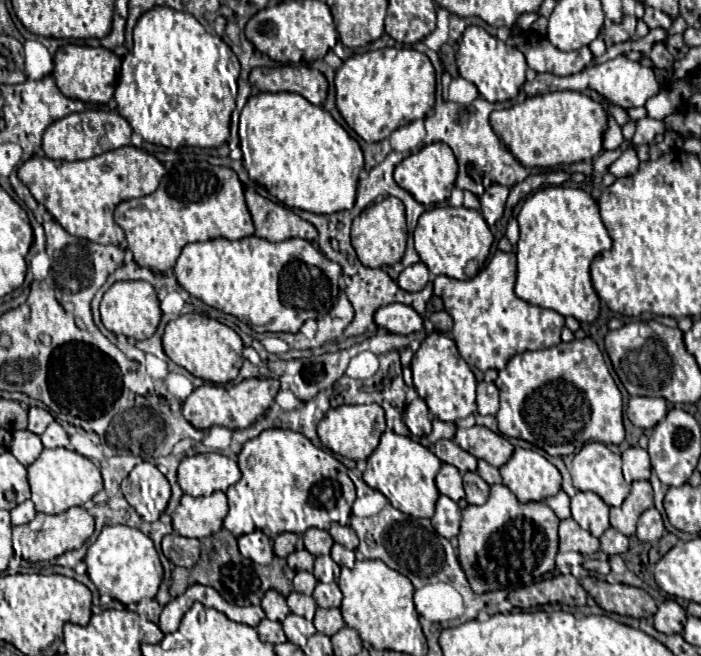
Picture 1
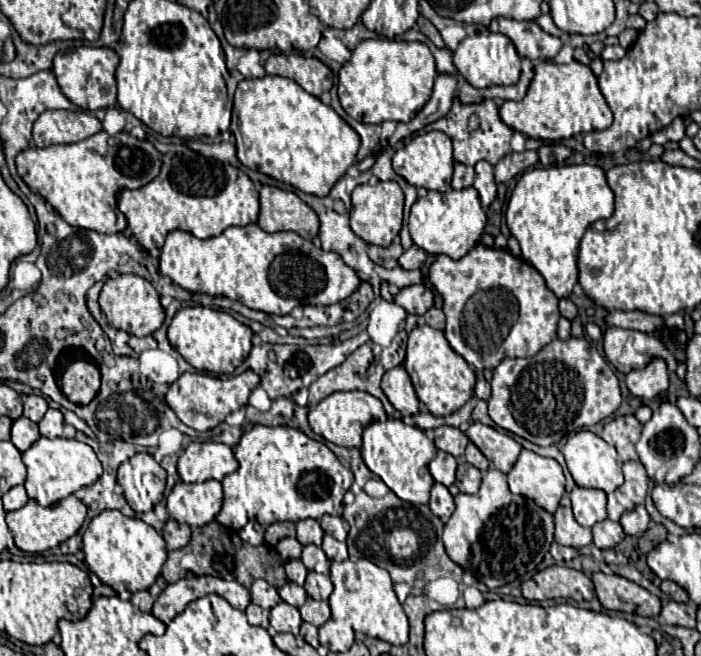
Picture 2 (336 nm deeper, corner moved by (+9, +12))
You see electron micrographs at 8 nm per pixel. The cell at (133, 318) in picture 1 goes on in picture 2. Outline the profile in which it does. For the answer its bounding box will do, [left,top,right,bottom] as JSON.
[99,274,165,336]

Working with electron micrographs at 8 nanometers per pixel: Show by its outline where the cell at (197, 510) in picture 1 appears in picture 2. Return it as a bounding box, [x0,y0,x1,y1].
[167,480,223,528]

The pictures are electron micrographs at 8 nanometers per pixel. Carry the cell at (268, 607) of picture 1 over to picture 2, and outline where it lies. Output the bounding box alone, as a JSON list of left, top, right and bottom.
[251,580,281,610]

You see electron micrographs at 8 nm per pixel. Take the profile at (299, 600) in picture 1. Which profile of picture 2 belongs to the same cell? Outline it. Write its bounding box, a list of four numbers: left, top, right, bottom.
[279,582,307,608]

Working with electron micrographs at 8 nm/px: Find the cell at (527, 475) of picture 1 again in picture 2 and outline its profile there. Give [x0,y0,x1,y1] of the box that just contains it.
[507,450,565,514]

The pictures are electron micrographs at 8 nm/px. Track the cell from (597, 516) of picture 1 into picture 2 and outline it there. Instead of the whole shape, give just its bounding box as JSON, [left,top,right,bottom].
[571,488,607,528]

